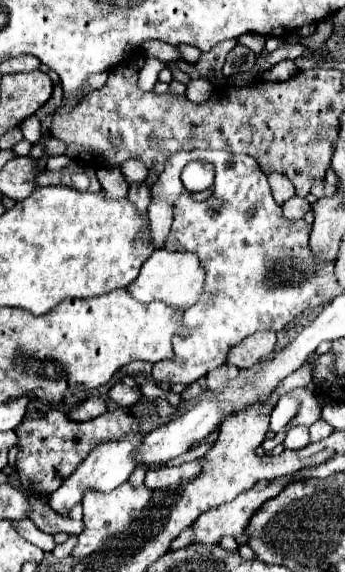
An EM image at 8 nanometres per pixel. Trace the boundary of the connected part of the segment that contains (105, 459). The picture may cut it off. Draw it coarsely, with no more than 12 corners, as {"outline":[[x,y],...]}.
{"outline":[[148,431],[98,445],[48,497],[70,515],[86,489],[108,493],[136,467],[134,449]]}

